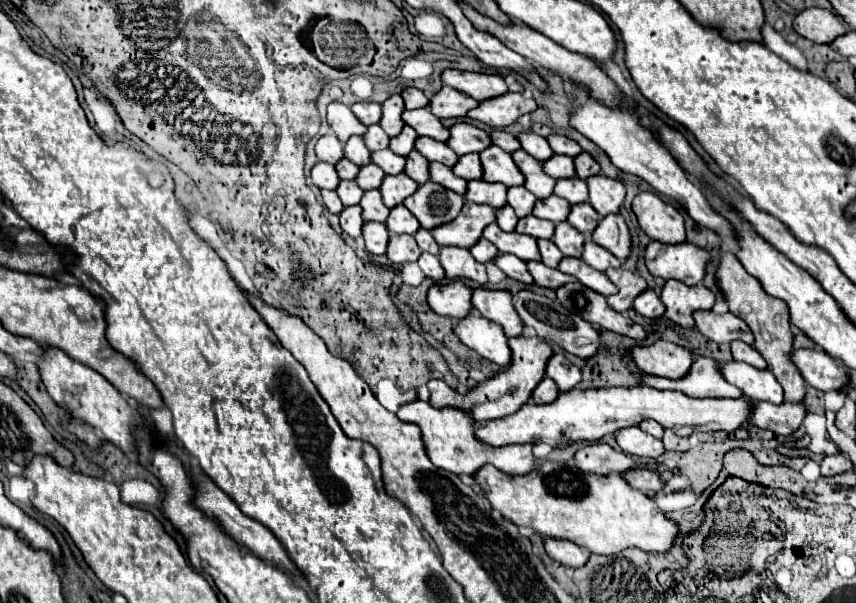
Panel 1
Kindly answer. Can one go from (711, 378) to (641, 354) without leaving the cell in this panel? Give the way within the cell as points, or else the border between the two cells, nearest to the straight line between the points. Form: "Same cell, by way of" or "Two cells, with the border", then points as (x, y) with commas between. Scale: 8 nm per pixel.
Two cells, with the border (642, 372), (648, 373), (649, 375), (666, 377), (667, 379), (679, 380), (681, 377), (686, 376), (686, 374), (690, 372), (694, 355)

